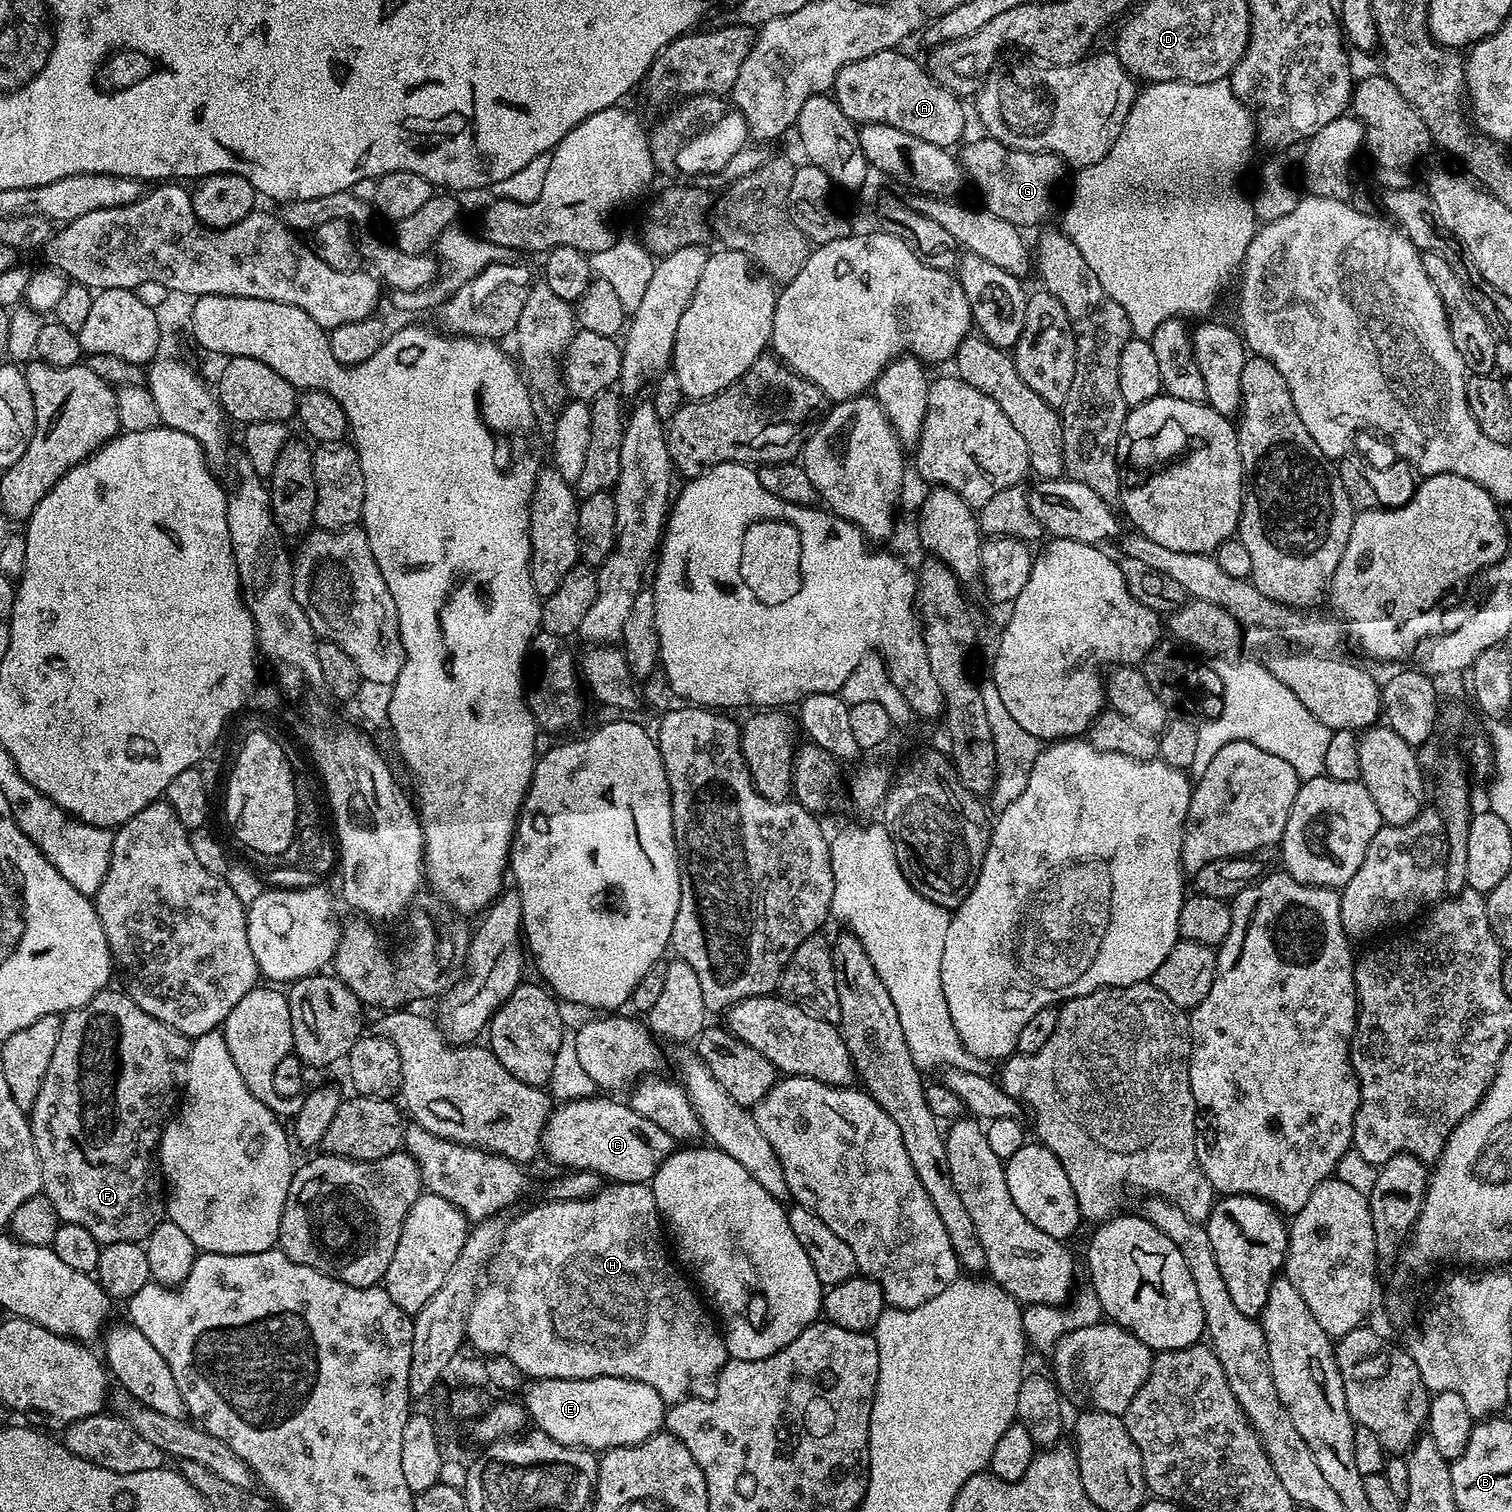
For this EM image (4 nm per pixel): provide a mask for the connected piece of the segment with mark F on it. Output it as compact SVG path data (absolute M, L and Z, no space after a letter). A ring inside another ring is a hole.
M105 990L99 992L86 1006L67 1013L60 1021L58 1046L54 1046L54 1058L50 1058L50 1067L46 1069L46 1078L42 1078L42 1090L38 1090L38 1098L34 1098L34 1106L30 1113L32 1137L36 1153L40 1159L40 1182L42 1194L50 1198L54 1210L61 1221L74 1226L82 1226L90 1230L101 1246L114 1242L144 1242L148 1236L160 1225L166 1216L166 1196L162 1191L162 1173L158 1163L158 1149L160 1135L164 1132L164 1125L168 1123L182 1096L184 1070L188 1063L189 1037L174 1031L170 1026L158 1022L142 1006L138 1006L123 990Z

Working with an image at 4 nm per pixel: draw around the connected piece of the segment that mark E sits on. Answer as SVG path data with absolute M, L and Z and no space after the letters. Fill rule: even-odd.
M609 1376L581 1380L533 1379L523 1389L522 1403L527 1419L531 1423L533 1420L536 1423L533 1425L550 1438L554 1438L554 1442L586 1448L597 1454L603 1454L609 1448L646 1442L664 1428L666 1411L654 1386L646 1386L646 1382Z

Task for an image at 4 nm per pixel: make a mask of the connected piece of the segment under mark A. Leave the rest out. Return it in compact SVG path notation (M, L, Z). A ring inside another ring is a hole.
M887 48L878 54L858 58L858 62L850 62L850 66L842 66L830 89L836 105L857 126L898 126L898 130L906 130L906 134L914 134L914 138L934 142L934 146L951 149L952 144L959 145L965 139L961 97L941 86L921 61L919 64L900 51L904 50Z

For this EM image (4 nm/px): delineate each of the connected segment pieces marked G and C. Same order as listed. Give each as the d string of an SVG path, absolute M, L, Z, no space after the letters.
M983 139L973 144L965 143L958 152L960 167L970 184L972 180L973 186L980 191L983 207L1021 230L1029 230L1035 224L1043 225L1052 208L1052 191L1060 180L1060 157L1052 152L1014 150L1002 146L997 140Z
M595 1094L580 1100L566 1100L557 1103L548 1116L548 1121L540 1133L538 1148L564 1170L596 1172L608 1182L617 1184L648 1184L654 1178L658 1166L674 1150L674 1141L666 1130L654 1126L650 1118L642 1118L623 1099L613 1098L608 1094Z

